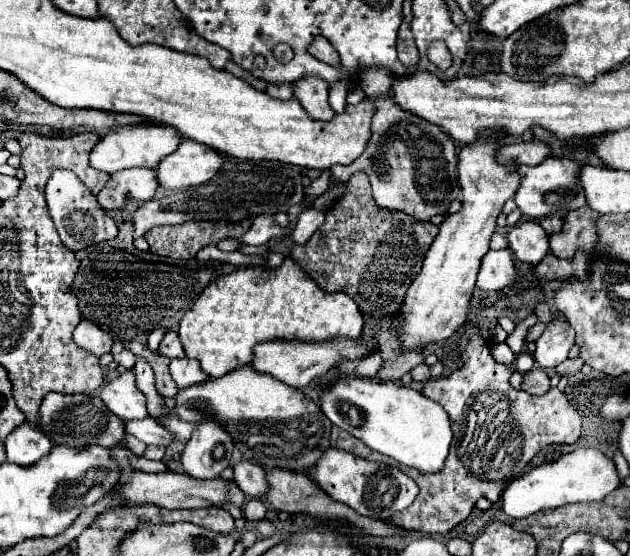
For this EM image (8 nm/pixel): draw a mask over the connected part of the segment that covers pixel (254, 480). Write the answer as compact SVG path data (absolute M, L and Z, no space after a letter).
M240 461L234 465L234 481L238 489L252 499L260 499L268 489L264 469L250 461Z

